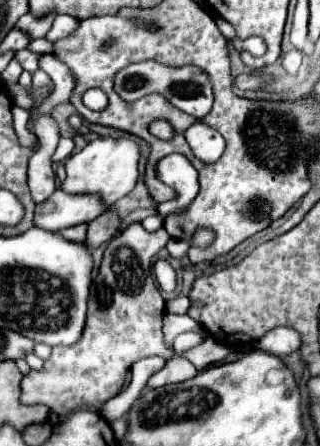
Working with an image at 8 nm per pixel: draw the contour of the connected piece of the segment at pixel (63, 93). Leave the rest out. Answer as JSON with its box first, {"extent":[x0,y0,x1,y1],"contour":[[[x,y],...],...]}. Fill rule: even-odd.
{"extent":[27,56,75,132],"contour":[[[41,56],[41,70],[45,70],[45,72],[49,74],[49,78],[53,80],[55,92],[51,94],[51,98],[47,98],[47,100],[37,108],[35,116],[31,116],[31,120],[27,122],[27,128],[29,128],[31,132],[33,132],[33,126],[35,126],[35,118],[37,118],[39,114],[41,114],[41,116],[43,116],[43,114],[51,114],[51,110],[53,110],[59,102],[67,102],[67,100],[69,100],[69,94],[71,94],[71,90],[73,90],[73,86],[75,86],[69,68],[67,68],[63,62],[55,60],[53,56]]]}

